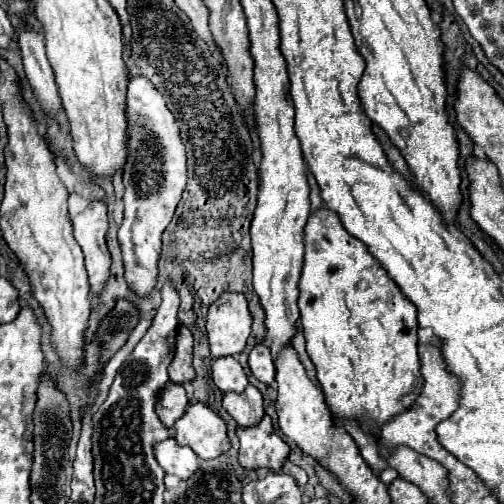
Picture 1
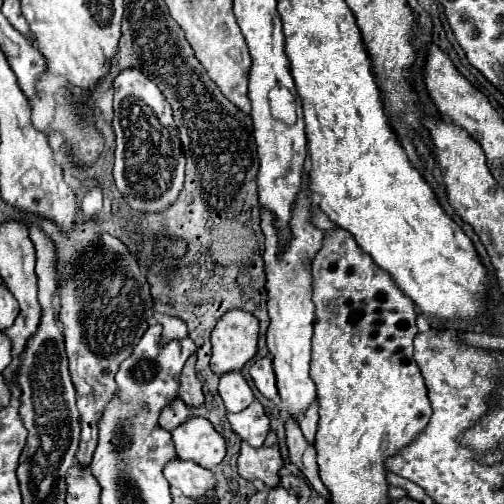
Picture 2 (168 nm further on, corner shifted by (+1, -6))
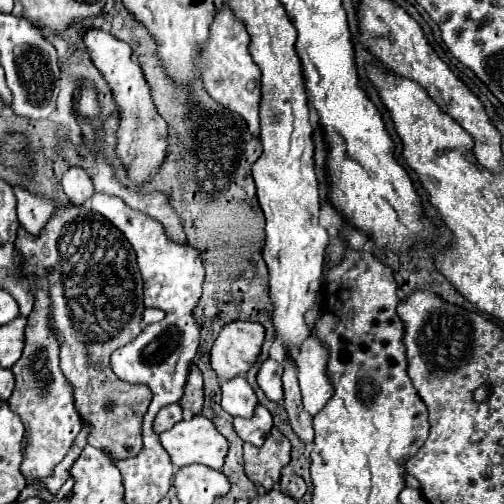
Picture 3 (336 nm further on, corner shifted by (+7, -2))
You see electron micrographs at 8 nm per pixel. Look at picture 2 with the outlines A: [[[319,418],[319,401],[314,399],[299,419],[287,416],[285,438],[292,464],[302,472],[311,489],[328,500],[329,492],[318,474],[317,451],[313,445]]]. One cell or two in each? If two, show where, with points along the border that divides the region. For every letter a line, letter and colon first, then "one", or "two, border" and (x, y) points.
A: two, border (299, 419), (298, 425), (301, 432), (305, 439), (312, 444)

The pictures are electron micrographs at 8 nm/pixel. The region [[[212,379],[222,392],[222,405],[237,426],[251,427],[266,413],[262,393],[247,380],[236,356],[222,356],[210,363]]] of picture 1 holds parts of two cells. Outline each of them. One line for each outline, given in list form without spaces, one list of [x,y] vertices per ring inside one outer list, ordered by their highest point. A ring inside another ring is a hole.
[[[236,356],[214,358],[210,367],[213,383],[222,393],[243,392],[244,388],[250,384]]]
[[[248,384],[243,392],[222,393],[222,405],[237,426],[251,427],[259,423],[266,413],[262,393]]]

